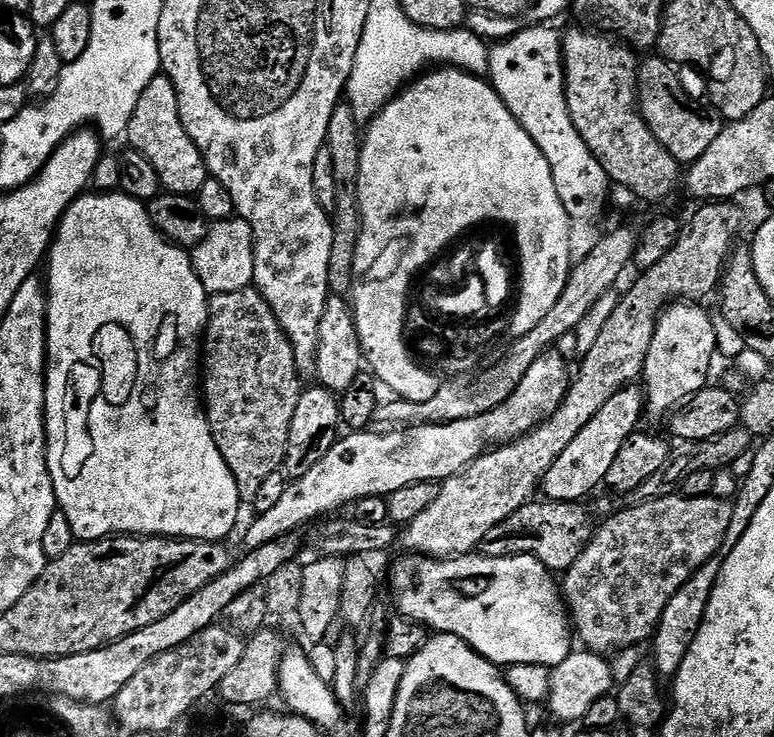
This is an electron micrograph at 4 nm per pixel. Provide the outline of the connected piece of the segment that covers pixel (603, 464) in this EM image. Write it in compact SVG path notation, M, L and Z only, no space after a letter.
M629 386L614 394L614 398L586 422L578 438L554 458L554 466L546 470L542 481L542 492L548 495L545 497L552 502L580 502L599 484L603 485L610 474L610 466L614 466L614 458L618 458L618 450L622 450L624 443L639 429L636 427L640 424L640 411L645 408L646 400L639 387Z

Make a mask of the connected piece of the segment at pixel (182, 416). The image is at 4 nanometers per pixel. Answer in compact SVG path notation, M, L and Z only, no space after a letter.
M121 190L108 192L105 196L91 196L85 194L80 196L68 207L67 212L61 218L58 227L54 232L54 239L49 247L46 257L46 268L48 264L48 278L46 277L47 293L47 366L45 368L46 392L45 392L45 410L44 410L44 429L46 431L47 460L49 474L53 478L53 486L56 491L56 502L59 511L64 512L75 539L80 542L90 540L107 540L113 536L139 536L141 538L179 538L182 540L210 540L213 542L227 541L227 536L236 528L236 519L240 516L240 504L242 497L240 487L230 470L230 466L222 458L222 454L216 445L214 434L208 425L208 414L205 405L202 403L202 392L198 387L198 373L202 368L202 333L208 327L208 302L210 295L199 280L195 267L192 264L191 255L185 249L176 244L170 244L152 225L152 220L148 216L148 209L145 201L128 196Z

